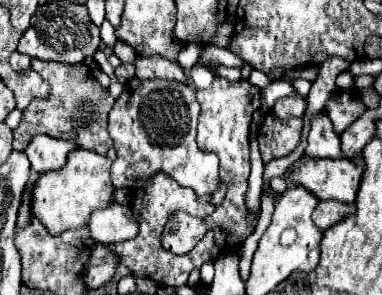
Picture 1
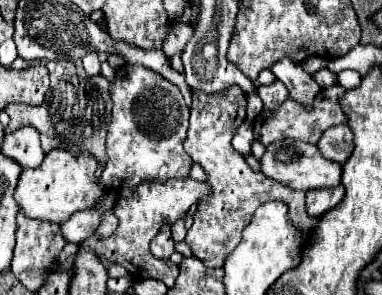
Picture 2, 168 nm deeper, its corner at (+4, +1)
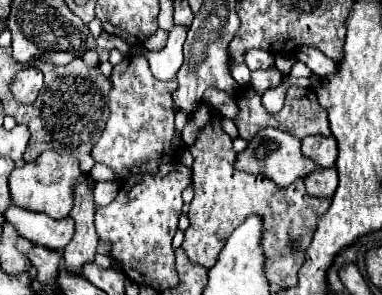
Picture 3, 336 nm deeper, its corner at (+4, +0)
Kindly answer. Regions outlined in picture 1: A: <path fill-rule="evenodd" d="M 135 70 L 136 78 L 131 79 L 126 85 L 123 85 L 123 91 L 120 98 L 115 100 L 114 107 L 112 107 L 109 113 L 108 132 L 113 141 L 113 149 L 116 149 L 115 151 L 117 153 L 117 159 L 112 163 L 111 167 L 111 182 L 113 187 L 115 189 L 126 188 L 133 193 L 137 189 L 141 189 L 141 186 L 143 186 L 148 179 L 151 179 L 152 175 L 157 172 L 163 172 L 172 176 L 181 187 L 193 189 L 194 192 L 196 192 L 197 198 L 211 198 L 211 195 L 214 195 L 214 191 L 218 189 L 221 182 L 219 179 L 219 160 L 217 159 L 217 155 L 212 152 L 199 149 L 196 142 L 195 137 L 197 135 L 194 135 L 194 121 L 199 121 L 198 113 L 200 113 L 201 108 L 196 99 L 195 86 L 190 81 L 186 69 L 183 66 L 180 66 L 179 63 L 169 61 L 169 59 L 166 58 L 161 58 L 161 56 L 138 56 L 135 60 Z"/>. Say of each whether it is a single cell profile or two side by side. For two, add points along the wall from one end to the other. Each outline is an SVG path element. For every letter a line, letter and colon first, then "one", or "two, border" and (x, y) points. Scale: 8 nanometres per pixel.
A: two, border (136, 78), (163, 78), (184, 82), (189, 81)

